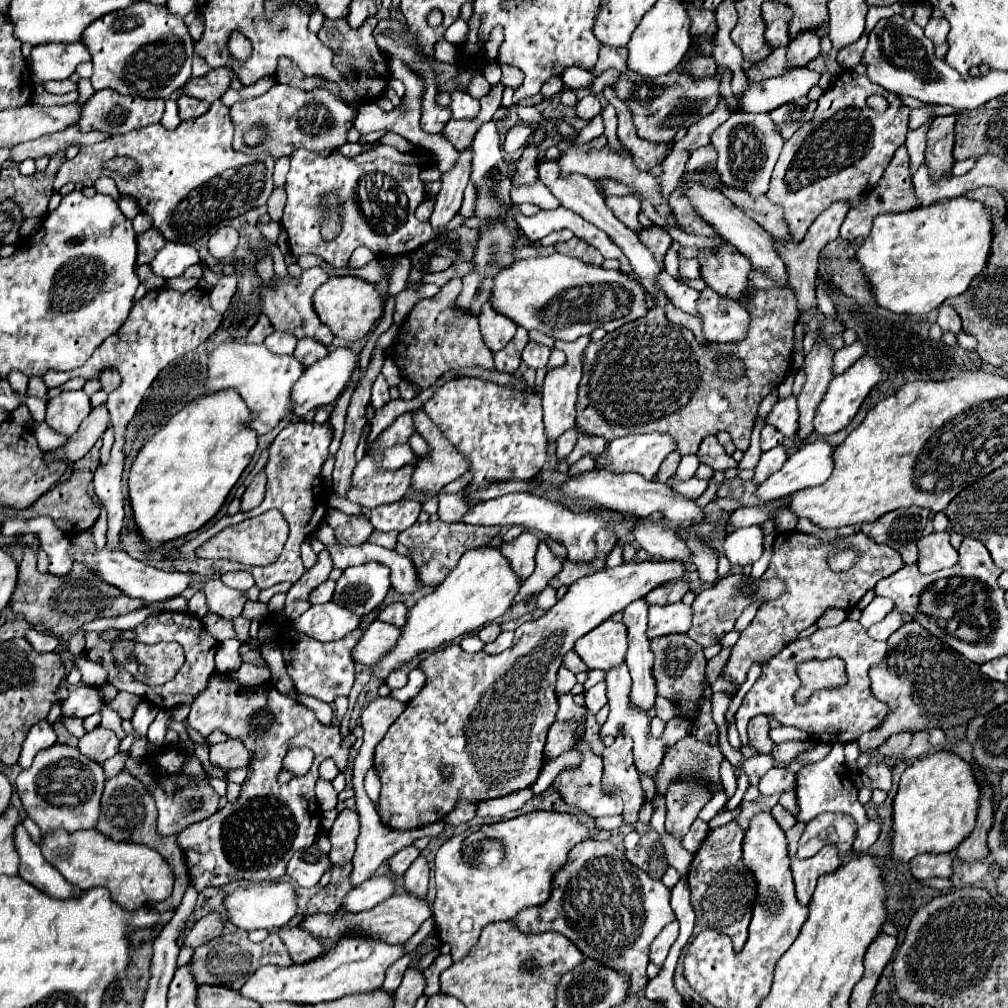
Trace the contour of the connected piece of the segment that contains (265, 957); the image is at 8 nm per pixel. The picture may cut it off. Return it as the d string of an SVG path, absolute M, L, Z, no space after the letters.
M271 933L261 943L205 943L195 949L189 967L197 985L207 983L207 985L223 985L229 989L241 989L243 981L247 981L251 973L269 963L283 967L293 965L289 951L277 933Z

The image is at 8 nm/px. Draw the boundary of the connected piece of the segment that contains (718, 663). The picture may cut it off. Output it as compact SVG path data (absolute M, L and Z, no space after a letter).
M723 647L721 653L707 663L707 679L709 679L709 683L713 683L713 681L719 677L721 669L723 669L723 667L727 665L727 661L729 661L729 655L731 655L731 647Z

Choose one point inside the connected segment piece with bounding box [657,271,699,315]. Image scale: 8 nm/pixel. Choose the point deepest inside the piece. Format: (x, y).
(683, 297)

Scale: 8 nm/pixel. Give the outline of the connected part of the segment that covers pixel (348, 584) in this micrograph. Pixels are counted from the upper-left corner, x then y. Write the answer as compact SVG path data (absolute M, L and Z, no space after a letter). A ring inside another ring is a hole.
M363 563L347 567L337 581L333 601L359 617L373 611L391 589L389 567L383 563Z

